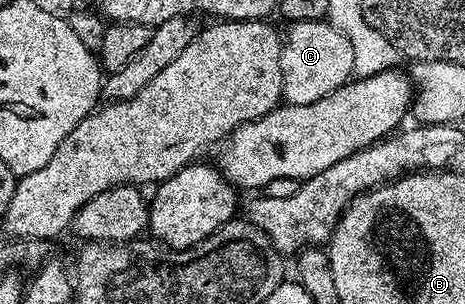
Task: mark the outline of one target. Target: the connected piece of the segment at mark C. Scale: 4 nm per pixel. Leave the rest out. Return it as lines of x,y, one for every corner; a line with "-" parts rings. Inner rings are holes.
302,21
291,24
282,39
280,64
284,74
285,104
310,105
310,101
318,101
326,97
326,93
334,93
354,75
354,45
350,45
339,27
333,27
327,21
315,23

